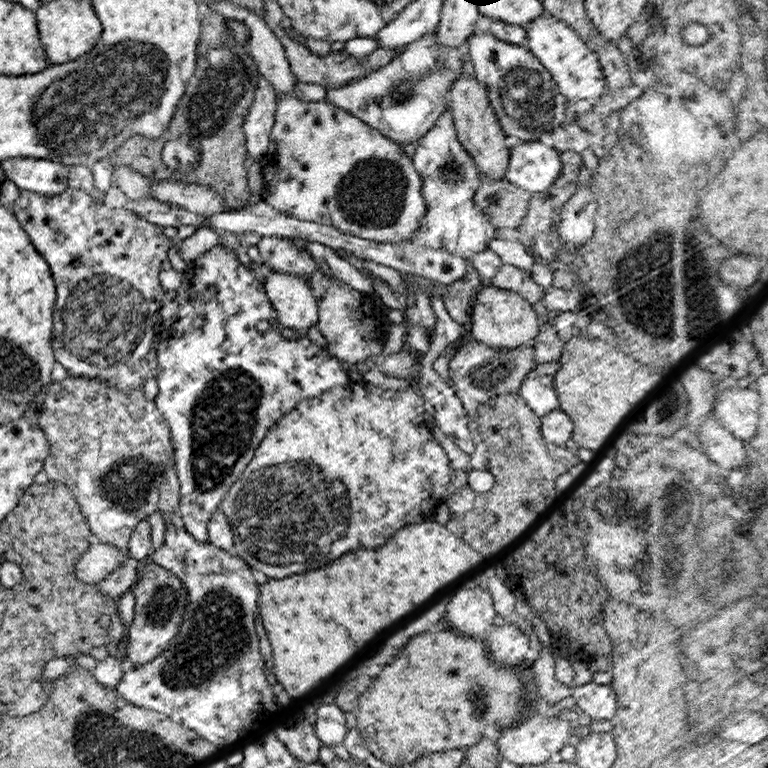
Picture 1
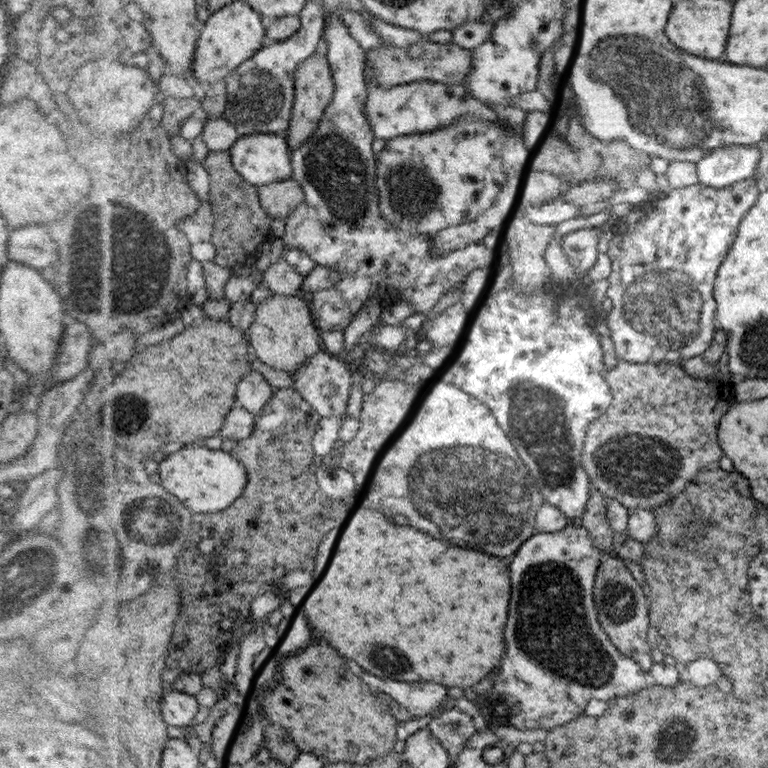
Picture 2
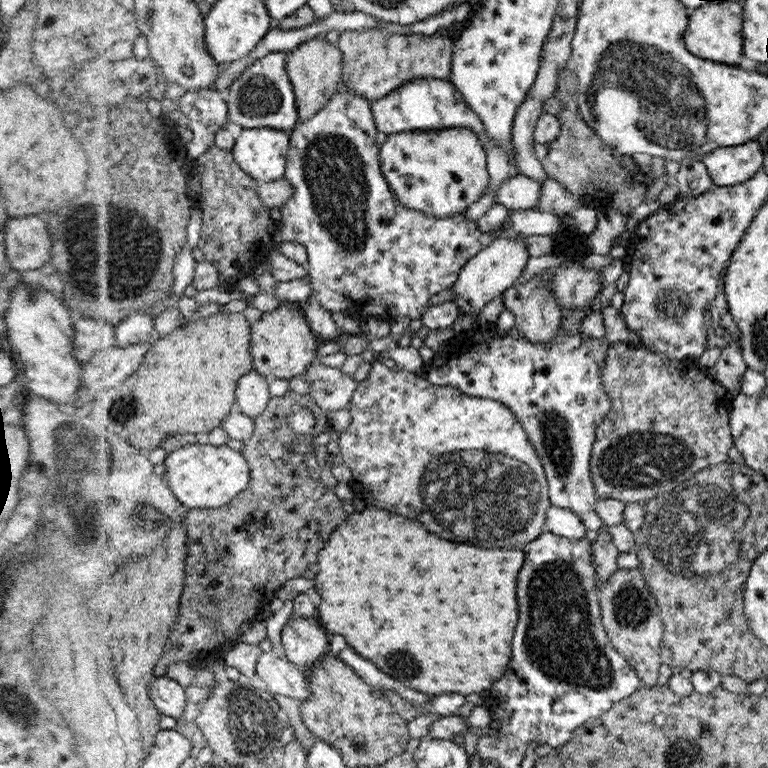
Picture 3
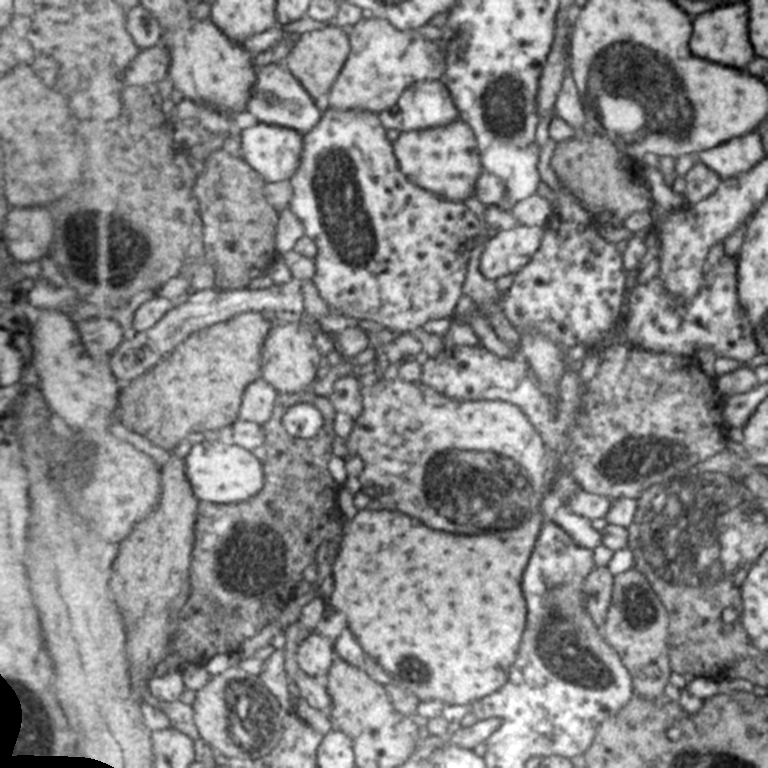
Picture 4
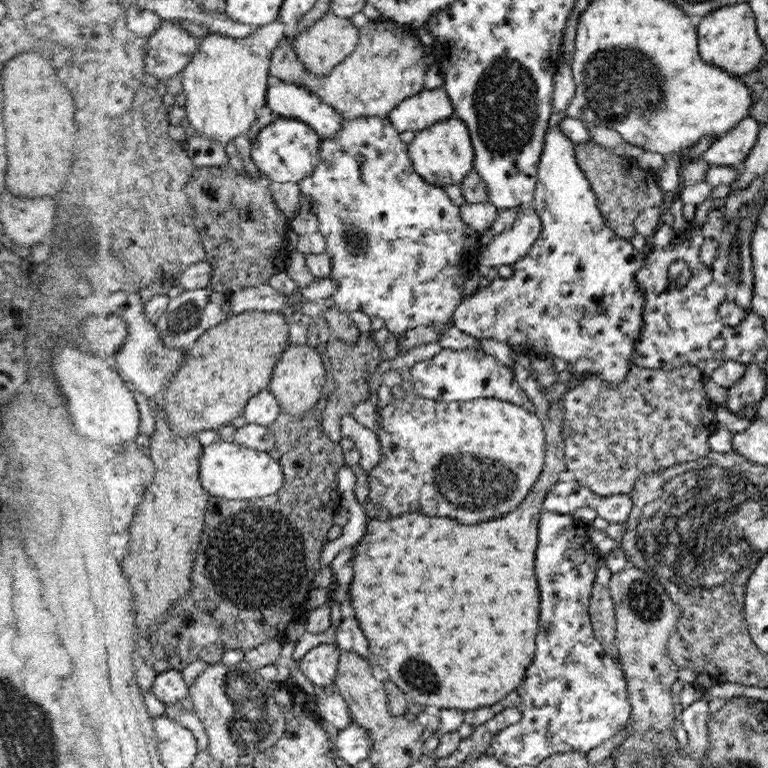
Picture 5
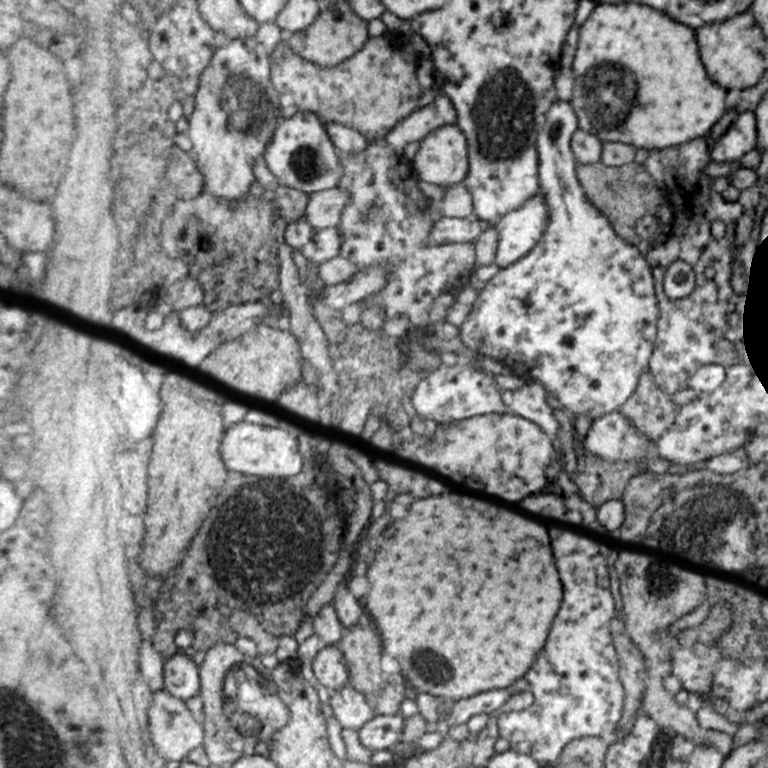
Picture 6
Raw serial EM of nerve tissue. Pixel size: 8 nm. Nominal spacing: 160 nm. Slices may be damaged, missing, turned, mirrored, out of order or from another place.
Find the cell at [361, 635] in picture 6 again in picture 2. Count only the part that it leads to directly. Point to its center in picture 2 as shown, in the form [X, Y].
[330, 712]

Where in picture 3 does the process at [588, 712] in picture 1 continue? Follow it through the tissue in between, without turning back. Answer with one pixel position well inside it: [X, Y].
[170, 696]

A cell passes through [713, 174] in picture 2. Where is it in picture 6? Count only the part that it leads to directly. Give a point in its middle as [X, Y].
[741, 139]

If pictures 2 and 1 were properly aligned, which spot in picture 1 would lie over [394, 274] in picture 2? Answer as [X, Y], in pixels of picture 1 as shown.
[389, 271]

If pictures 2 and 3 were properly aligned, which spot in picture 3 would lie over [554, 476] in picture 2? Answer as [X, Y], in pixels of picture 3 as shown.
[564, 480]

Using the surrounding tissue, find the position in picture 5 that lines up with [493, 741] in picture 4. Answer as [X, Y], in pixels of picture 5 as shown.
[493, 741]

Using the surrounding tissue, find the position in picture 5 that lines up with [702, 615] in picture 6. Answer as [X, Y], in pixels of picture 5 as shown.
[696, 630]

